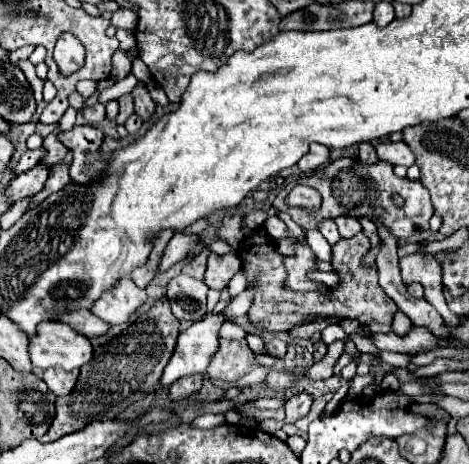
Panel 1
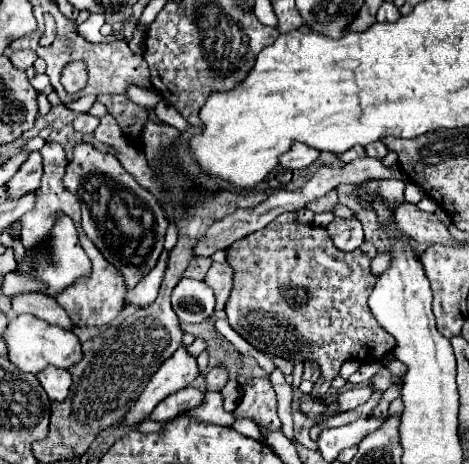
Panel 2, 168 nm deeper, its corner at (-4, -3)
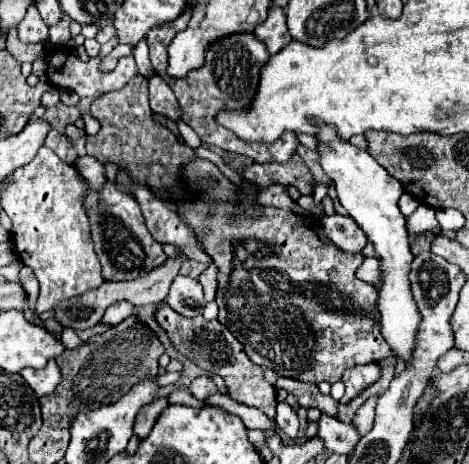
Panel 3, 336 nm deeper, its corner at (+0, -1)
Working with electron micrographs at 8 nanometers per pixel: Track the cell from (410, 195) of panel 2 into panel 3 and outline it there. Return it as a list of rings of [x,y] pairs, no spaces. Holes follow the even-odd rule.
[[[404,192],[402,194],[402,198],[400,198],[400,212],[404,214],[404,216],[410,216],[416,208],[418,208],[418,200],[414,200],[414,196],[410,196],[408,192]]]

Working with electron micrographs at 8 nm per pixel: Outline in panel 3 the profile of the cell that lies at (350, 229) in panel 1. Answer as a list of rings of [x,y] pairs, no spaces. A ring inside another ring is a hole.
[[[324,216],[322,218],[322,230],[326,234],[326,238],[338,246],[344,252],[362,252],[362,248],[366,246],[366,234],[362,234],[360,226],[356,226],[356,222],[352,222],[350,216]]]

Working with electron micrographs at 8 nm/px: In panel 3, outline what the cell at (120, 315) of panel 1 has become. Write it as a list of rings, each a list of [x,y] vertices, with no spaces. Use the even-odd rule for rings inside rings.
[[[42,146],[34,160],[16,172],[8,176],[14,184],[10,184],[2,196],[2,208],[12,220],[12,240],[16,254],[20,256],[22,264],[28,264],[38,282],[40,282],[40,296],[38,296],[38,314],[44,314],[48,310],[54,310],[58,302],[68,300],[72,296],[84,294],[88,290],[100,288],[104,284],[104,278],[100,274],[100,262],[96,258],[96,252],[92,248],[92,238],[90,238],[90,226],[86,212],[82,208],[82,198],[84,198],[84,186],[76,176],[76,168],[68,166],[62,162],[50,148]]]

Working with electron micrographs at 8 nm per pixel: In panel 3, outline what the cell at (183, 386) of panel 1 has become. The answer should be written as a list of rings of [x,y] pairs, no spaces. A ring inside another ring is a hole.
[[[158,398],[154,400],[152,404],[146,404],[144,410],[140,410],[140,416],[136,418],[136,424],[134,424],[134,434],[138,434],[140,438],[146,438],[152,430],[152,426],[156,424],[158,416],[166,410],[168,406],[168,398]]]

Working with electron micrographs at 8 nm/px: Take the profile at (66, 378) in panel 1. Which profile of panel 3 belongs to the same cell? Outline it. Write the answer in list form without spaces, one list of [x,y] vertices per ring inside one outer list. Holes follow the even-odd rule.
[[[54,360],[48,362],[46,368],[36,370],[36,368],[26,368],[20,372],[24,376],[24,380],[30,384],[30,388],[38,394],[38,396],[48,396],[52,394],[52,390],[56,390],[56,386],[60,384],[60,368],[56,366]]]

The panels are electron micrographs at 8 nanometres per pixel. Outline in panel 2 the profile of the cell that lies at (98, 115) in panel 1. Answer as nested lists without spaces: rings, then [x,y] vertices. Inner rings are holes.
[[[78,114],[78,116],[74,118],[72,126],[74,126],[74,130],[76,130],[76,132],[90,134],[90,132],[94,132],[94,130],[96,130],[98,122],[100,122],[100,120],[98,120],[98,118],[94,118],[94,116],[90,116],[90,114]]]

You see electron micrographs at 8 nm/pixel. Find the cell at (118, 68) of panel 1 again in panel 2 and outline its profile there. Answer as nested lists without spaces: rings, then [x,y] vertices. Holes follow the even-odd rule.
[[[130,86],[130,88],[126,90],[126,94],[128,94],[134,102],[138,102],[140,106],[144,106],[144,108],[148,108],[148,110],[154,110],[156,104],[162,100],[162,96],[160,96],[158,92],[154,92],[154,90],[142,90],[142,88],[136,88],[136,86]]]

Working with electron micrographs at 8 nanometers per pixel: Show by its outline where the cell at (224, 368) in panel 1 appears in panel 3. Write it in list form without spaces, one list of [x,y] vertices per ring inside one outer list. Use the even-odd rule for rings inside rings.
[[[198,376],[198,378],[190,384],[190,392],[192,392],[198,400],[206,400],[208,396],[216,394],[216,384],[214,384],[212,376]]]

